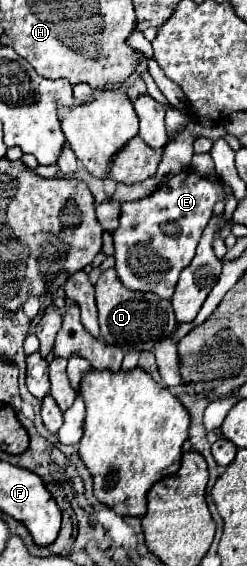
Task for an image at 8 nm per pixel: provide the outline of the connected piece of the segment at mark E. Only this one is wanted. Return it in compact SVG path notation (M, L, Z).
M185 170L173 176L165 186L159 186L153 194L135 202L123 202L119 226L113 230L119 280L129 290L155 292L159 298L169 300L175 292L179 272L193 260L199 238L213 216L213 206L221 198L221 186L215 186L193 170Z

